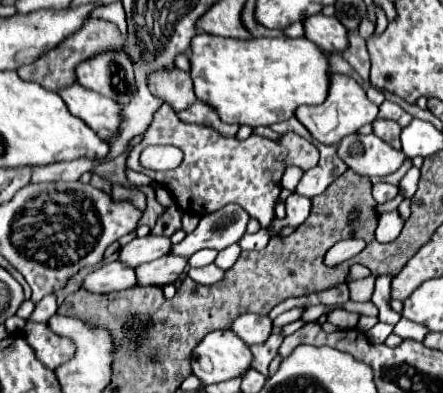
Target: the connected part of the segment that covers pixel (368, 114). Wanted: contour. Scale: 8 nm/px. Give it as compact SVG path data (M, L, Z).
M330 73L330 91L328 91L328 99L324 103L314 105L314 107L302 105L296 109L298 121L310 131L310 135L316 141L320 141L324 145L336 145L342 137L356 133L366 123L372 123L376 119L376 115L378 115L378 105L368 101L362 85L342 73Z

